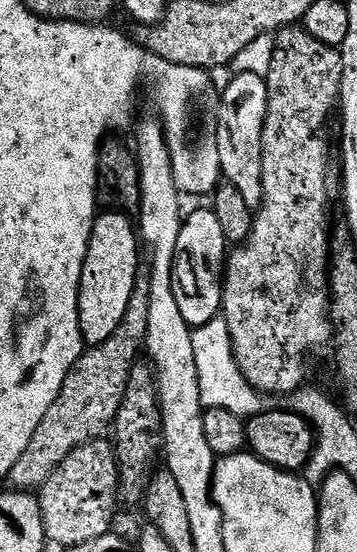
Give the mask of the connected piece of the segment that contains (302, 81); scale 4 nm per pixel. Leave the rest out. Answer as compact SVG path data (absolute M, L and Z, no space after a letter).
M293 24L284 26L277 31L274 42L274 51L270 54L270 63L264 69L264 77L267 84L267 116L262 128L262 184L263 196L260 209L253 215L253 230L245 240L229 251L224 267L222 280L222 309L221 317L225 319L228 332L231 336L231 348L234 350L234 358L240 372L251 383L255 390L263 395L278 394L281 390L294 392L303 385L302 377L306 370L302 367L302 357L318 350L321 346L329 347L332 342L332 327L330 324L330 300L328 297L328 253L332 237L330 226L330 214L326 211L326 205L330 202L330 146L324 139L318 138L330 113L335 113L339 105L341 92L341 56L335 47L316 40L301 25Z

